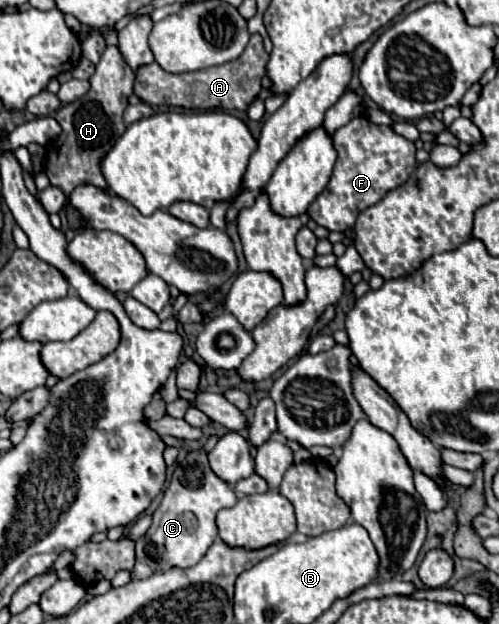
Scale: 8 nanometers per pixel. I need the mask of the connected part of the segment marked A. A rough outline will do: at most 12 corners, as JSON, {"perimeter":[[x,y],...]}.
{"perimeter":[[252,35],[224,65],[136,71],[148,105],[246,111],[262,89],[268,53]]}

